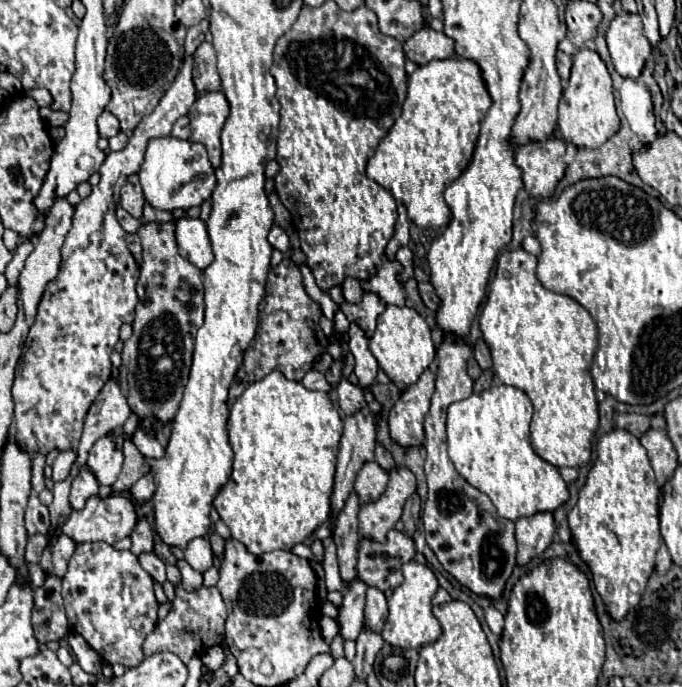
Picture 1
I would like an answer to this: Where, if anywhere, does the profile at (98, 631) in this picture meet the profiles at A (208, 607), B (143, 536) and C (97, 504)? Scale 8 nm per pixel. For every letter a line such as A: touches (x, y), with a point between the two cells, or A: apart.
A: touches (146, 638)
B: touches (132, 553)
C: touches (96, 541)

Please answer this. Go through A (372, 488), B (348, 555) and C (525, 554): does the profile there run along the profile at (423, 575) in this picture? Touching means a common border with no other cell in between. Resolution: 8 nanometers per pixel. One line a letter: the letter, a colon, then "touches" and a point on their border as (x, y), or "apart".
A: apart
B: apart
C: apart

